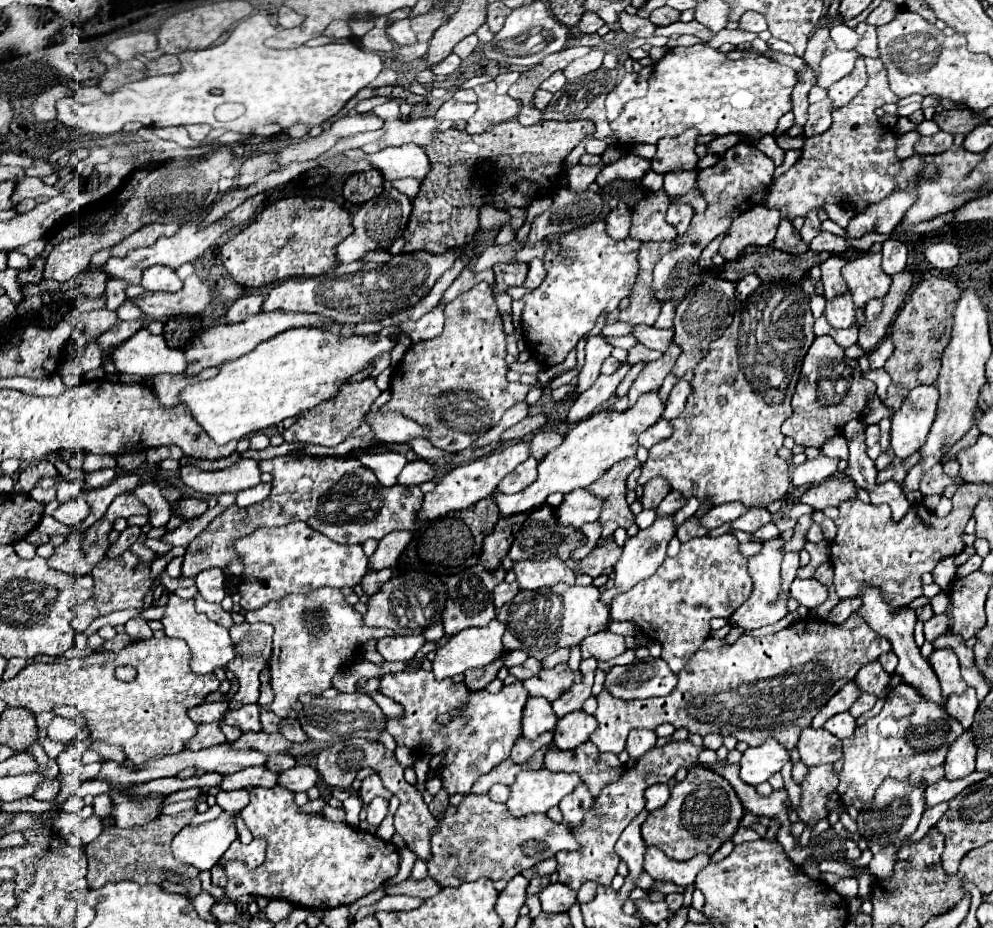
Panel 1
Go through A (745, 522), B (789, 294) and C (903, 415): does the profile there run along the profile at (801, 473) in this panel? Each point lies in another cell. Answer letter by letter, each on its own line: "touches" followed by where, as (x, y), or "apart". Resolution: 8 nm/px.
A: apart
B: touches (790, 477)
C: apart

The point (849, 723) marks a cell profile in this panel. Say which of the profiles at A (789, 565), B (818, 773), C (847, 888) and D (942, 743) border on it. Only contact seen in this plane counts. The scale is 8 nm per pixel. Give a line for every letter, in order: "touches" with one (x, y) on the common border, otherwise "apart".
A: apart
B: apart
C: apart
D: touches (851, 735)

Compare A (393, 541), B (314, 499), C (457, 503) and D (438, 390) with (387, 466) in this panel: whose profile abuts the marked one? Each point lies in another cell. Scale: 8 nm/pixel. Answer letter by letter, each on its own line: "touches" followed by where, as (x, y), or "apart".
A: apart
B: touches (374, 474)
C: apart
D: apart

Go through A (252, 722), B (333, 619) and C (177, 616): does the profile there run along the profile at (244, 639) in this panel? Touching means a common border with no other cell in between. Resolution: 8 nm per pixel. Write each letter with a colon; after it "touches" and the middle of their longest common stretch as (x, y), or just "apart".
A: touches (242, 706)
B: touches (272, 635)
C: touches (233, 648)

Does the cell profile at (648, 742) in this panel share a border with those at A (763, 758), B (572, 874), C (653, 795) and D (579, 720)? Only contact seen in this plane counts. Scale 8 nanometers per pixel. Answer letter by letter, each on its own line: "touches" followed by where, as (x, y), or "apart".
A: apart
B: touches (646, 753)
C: apart
D: apart

